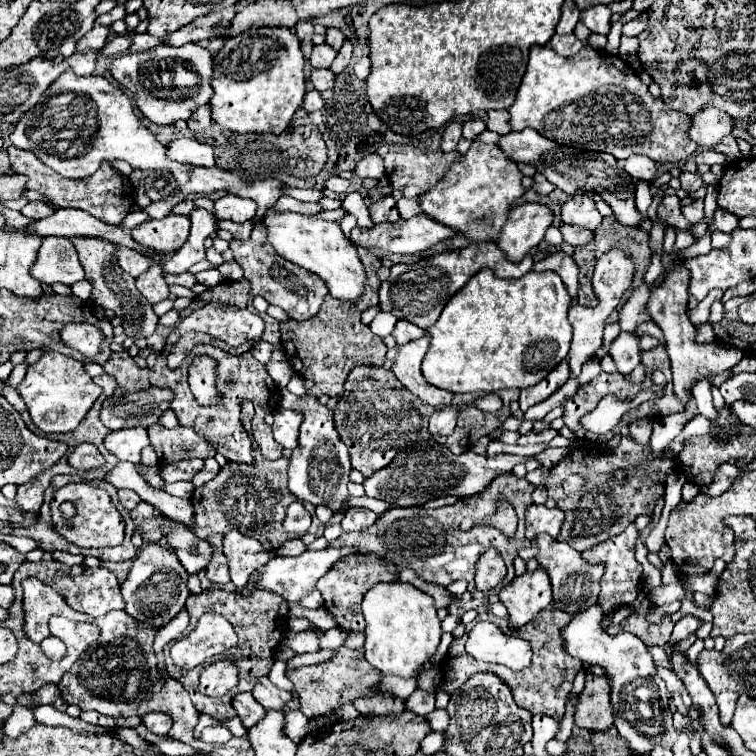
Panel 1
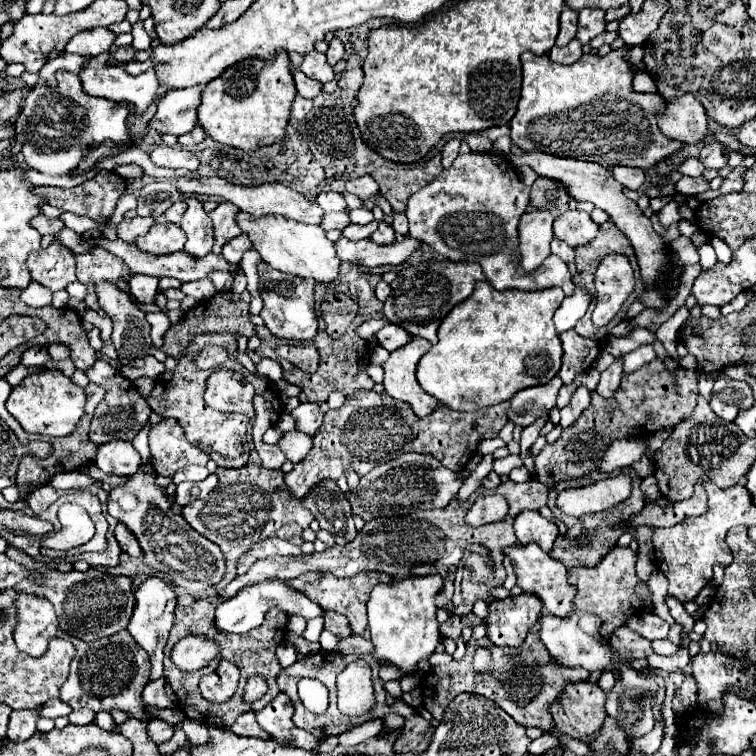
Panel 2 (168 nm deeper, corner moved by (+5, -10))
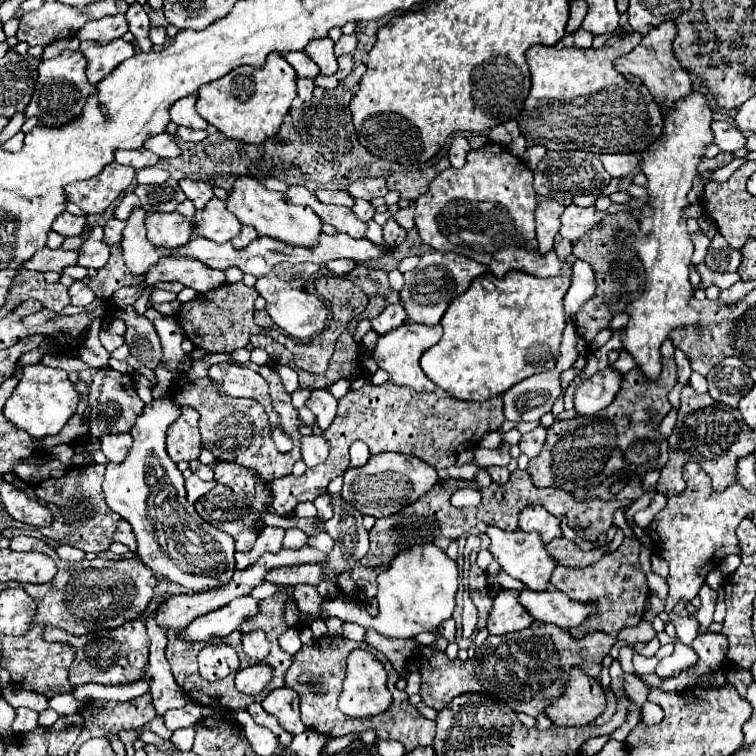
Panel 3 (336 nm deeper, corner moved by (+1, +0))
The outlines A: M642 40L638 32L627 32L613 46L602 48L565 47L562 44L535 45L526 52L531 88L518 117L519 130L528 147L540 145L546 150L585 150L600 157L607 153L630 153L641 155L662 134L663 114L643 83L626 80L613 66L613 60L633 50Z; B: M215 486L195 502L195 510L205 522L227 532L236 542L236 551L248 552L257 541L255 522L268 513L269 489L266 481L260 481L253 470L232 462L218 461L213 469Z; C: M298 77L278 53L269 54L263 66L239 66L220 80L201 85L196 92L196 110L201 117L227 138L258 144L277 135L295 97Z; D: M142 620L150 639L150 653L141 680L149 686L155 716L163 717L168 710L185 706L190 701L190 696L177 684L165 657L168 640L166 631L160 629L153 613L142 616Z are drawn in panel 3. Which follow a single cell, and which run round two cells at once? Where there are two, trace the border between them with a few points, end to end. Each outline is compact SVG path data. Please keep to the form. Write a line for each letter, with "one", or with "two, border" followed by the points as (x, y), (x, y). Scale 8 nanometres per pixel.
A: one
B: one
C: one
D: one

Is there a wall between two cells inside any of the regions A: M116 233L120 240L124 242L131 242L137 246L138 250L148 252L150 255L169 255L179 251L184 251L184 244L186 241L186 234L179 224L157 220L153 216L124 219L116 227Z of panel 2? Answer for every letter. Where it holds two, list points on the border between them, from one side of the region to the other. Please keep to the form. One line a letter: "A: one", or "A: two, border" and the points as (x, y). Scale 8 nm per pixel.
A: two, border (156, 219), (146, 233), (141, 235), (134, 243)

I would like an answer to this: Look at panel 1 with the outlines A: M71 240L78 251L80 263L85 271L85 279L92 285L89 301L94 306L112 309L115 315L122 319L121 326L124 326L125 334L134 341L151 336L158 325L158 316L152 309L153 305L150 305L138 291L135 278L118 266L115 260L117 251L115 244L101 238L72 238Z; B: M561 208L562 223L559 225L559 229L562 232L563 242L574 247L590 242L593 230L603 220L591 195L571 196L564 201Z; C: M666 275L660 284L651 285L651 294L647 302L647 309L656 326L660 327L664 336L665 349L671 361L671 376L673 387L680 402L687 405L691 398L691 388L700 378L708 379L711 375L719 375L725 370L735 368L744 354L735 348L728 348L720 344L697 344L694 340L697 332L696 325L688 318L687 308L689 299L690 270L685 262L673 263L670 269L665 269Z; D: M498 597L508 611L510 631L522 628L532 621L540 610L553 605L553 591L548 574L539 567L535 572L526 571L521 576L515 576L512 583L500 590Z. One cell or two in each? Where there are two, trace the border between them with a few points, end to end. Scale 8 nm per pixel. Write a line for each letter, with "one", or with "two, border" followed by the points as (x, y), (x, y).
A: one
B: two, border (562, 223), (579, 225), (592, 231)
C: one
D: one

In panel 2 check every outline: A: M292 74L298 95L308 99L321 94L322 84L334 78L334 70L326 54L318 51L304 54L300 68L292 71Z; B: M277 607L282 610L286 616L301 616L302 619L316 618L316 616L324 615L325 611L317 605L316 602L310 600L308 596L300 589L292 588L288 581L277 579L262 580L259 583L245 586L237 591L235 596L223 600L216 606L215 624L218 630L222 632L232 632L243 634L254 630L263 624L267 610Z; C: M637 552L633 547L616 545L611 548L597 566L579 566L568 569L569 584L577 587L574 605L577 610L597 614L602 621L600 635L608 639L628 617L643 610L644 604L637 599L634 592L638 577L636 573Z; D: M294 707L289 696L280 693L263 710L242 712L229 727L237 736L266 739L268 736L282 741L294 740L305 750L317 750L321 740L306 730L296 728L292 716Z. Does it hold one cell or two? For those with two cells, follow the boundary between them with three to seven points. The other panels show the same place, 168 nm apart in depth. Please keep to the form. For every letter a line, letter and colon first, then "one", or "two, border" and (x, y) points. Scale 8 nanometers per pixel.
A: two, border (299, 69), (310, 77), (321, 84)
B: one
C: one
D: two, border (255, 712), (256, 721), (270, 735)

